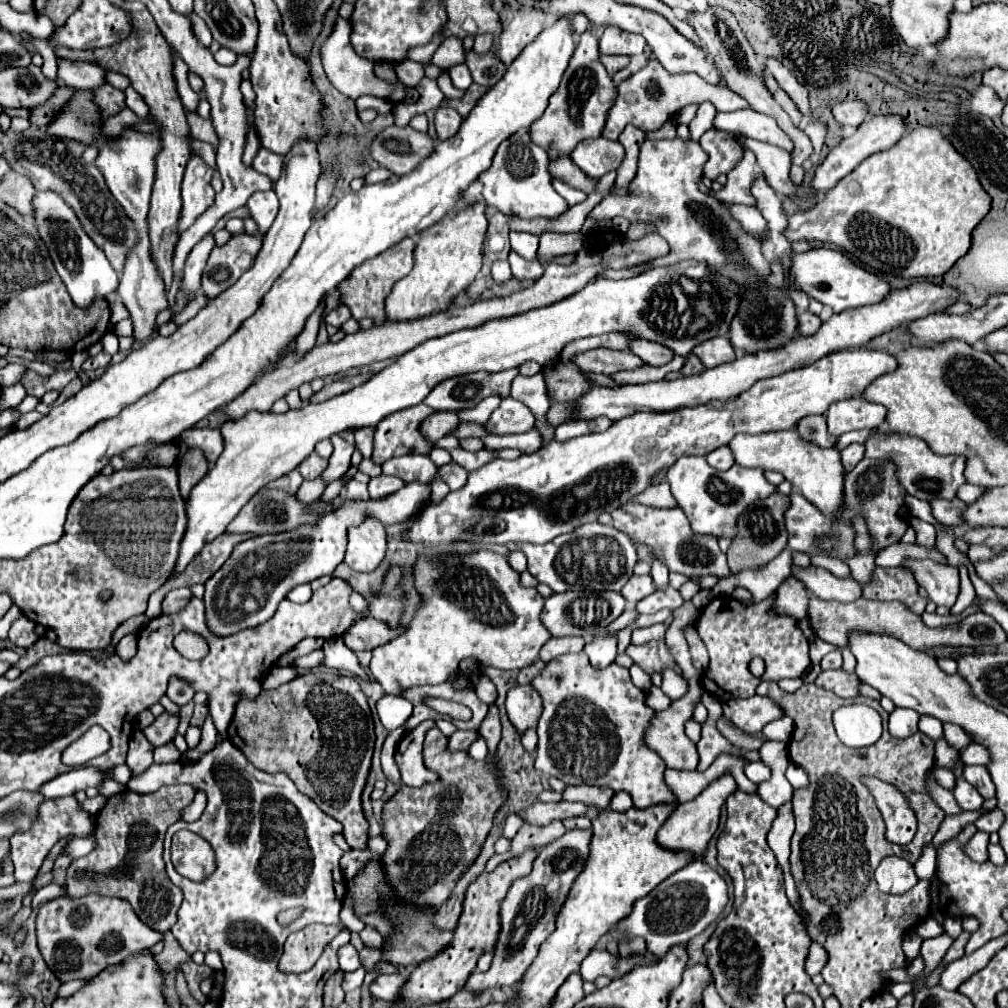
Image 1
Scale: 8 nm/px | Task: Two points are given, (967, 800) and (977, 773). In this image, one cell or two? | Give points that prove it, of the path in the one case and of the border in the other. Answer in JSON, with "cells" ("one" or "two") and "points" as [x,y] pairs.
{"cells":"two","points":[[963,777],[964,779],[966,779],[966,781],[968,781],[968,783],[971,783],[978,790],[978,793],[982,795],[982,797],[985,800]]}

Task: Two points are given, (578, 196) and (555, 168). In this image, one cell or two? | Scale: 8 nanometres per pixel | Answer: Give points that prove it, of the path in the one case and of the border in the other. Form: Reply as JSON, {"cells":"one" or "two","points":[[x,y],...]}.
{"cells":"two","points":[[553,176],[561,177],[563,180],[566,180],[566,183],[569,183],[572,187],[584,190],[585,192],[587,192],[587,194]]}

